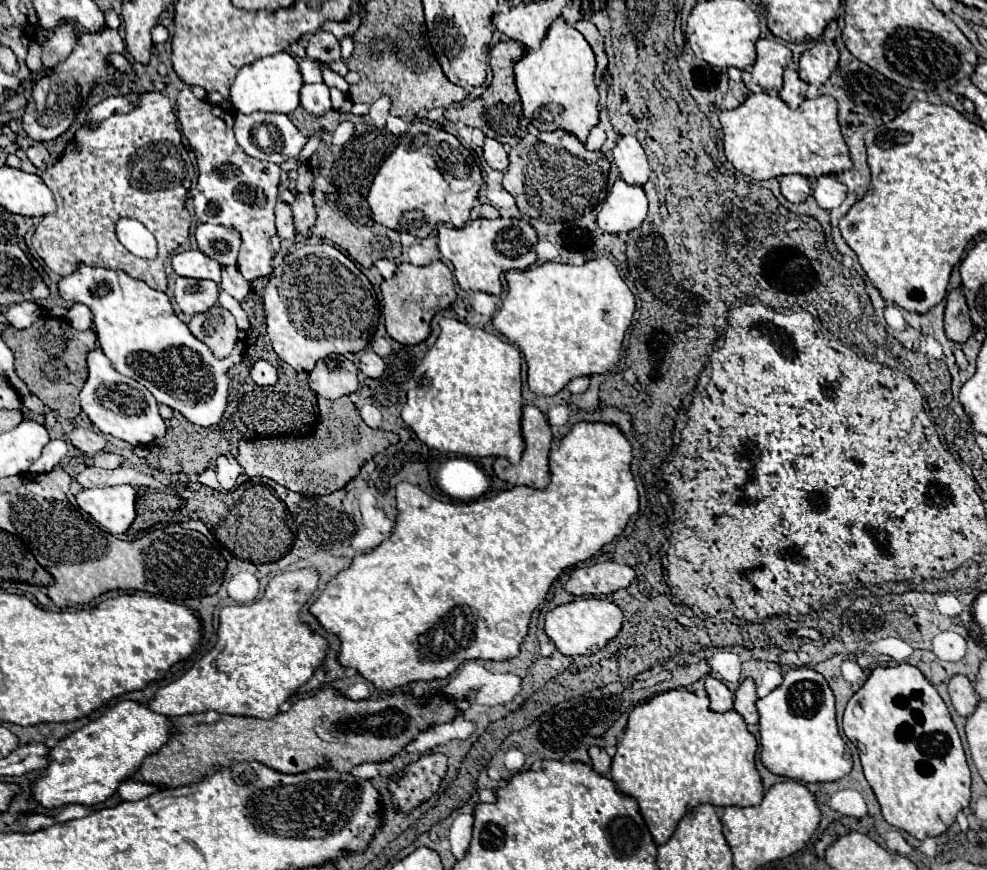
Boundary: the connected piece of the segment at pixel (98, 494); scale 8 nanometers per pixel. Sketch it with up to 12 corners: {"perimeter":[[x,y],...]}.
{"perimeter":[[139,487],[77,493],[77,505],[103,531],[125,533]]}

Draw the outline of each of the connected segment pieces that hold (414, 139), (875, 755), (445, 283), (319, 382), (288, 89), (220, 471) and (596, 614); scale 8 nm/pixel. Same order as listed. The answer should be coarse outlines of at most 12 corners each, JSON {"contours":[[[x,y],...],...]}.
{"contours":[[[413,123],[375,175],[373,219],[427,237],[463,227],[471,153]],[[917,667],[845,707],[883,819],[919,841],[969,807],[971,771]],[[443,261],[381,283],[387,333],[415,345],[455,301]],[[343,355],[319,359],[309,387],[325,399],[359,387],[357,367]],[[289,53],[245,65],[229,99],[245,115],[299,107],[299,65]],[[219,457],[215,471],[225,491],[233,490],[241,465],[229,457]],[[583,597],[545,615],[563,655],[593,655],[611,641],[623,613]]]}

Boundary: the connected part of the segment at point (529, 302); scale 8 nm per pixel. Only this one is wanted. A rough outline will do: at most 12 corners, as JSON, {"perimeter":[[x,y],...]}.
{"perimeter":[[609,259],[509,271],[493,325],[555,395],[619,363],[635,297]]}

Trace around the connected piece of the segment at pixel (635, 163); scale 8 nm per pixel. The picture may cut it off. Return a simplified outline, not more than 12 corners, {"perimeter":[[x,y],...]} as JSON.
{"perimeter":[[633,135],[619,139],[613,161],[627,185],[643,187],[651,167]]}

